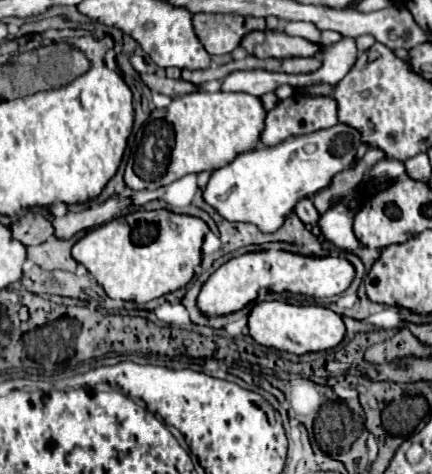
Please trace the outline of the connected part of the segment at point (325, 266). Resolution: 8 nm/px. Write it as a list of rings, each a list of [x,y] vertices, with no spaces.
[[[260,250],[246,252],[222,264],[204,284],[198,306],[204,314],[230,314],[256,300],[262,292],[294,292],[314,298],[326,298],[342,294],[354,280],[354,266],[340,256],[302,256],[284,250]]]

